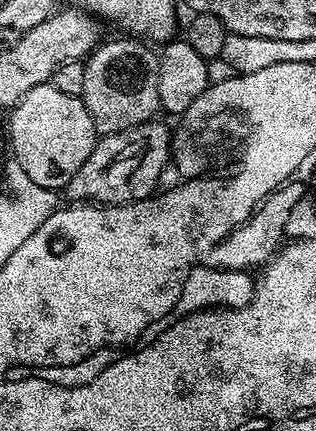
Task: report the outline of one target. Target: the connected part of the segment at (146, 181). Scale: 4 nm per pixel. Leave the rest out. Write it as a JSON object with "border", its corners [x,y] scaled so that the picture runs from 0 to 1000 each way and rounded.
{"border":[[[478,276],[377,309],[313,316],[291,360],[266,369],[266,387],[253,387],[209,429],[206,455],[222,455],[218,464],[234,471],[307,471],[323,480],[405,476],[478,455],[503,436],[500,408],[522,397],[525,383],[532,392],[541,371],[544,299],[500,278]]]}

